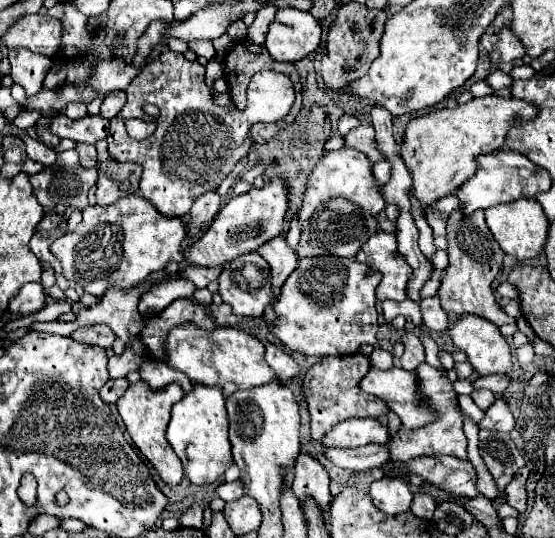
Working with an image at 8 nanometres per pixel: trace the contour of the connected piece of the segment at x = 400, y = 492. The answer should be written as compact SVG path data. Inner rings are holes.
M382 477L374 481L370 485L370 495L372 495L376 509L380 509L382 513L388 513L390 517L398 513L406 513L412 505L412 491L408 483L400 477L396 479Z

